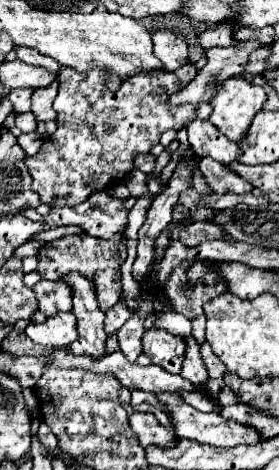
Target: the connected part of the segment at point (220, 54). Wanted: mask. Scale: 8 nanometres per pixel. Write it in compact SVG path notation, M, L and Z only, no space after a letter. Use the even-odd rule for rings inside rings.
M259 41L235 43L229 47L213 47L207 51L207 65L197 73L197 77L179 93L171 97L171 105L209 101L215 93L215 85L233 75L243 75L249 63L249 53L263 47Z

